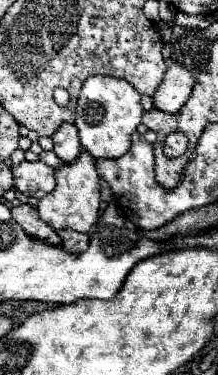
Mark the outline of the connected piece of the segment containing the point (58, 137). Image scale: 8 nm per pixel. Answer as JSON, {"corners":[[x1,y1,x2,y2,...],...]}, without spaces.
{"corners":[[63,122,55,134,51,136,53,142,55,142,55,148,53,152,61,158,61,162,73,162,79,152,81,152,81,144,79,144,79,134,77,134,77,128,69,122]]}

